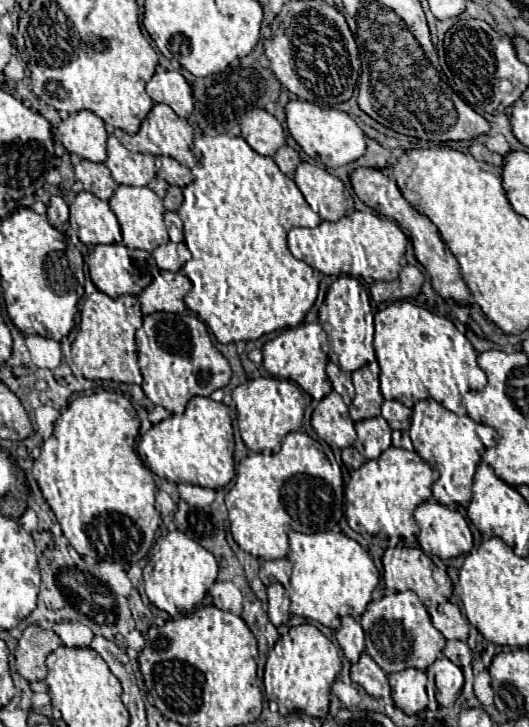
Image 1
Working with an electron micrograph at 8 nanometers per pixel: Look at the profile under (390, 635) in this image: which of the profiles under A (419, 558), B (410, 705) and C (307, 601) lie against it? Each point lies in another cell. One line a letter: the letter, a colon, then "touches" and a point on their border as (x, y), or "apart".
A: touches (413, 592)
B: touches (406, 668)
C: touches (364, 610)

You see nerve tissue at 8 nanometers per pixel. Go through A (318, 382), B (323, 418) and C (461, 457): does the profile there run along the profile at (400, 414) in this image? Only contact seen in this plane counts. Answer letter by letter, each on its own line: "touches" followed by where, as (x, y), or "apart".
A: apart
B: apart
C: touches (410, 419)

